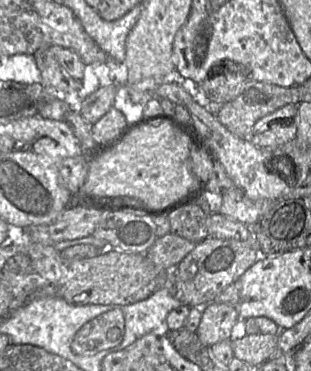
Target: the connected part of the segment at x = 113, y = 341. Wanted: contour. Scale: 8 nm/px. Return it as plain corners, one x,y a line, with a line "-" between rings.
120,308
105,312
85,323
75,334
71,350
76,355
93,355
118,346
125,334
125,318

